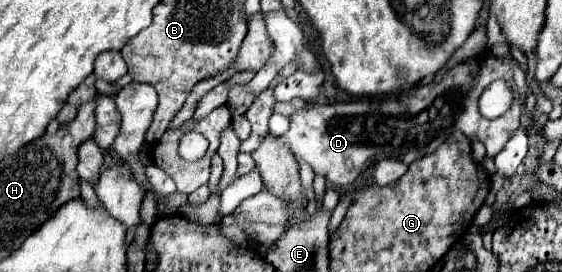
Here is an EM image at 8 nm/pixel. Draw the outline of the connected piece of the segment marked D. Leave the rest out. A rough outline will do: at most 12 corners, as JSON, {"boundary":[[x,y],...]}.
{"boundary":[[486,50],[396,100],[308,102],[280,140],[334,186],[374,156],[412,164],[456,130],[494,158],[478,98],[512,64]]}

